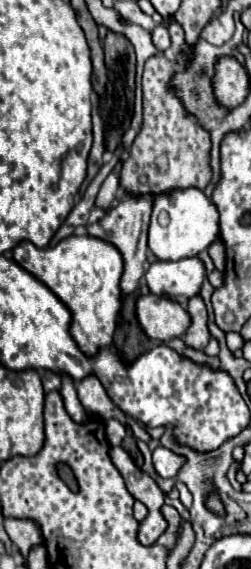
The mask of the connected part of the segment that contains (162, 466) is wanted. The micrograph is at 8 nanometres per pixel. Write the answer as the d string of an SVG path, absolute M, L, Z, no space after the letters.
M156 447L154 453L152 453L152 463L154 463L154 469L160 477L176 477L176 473L182 467L184 459L174 455L170 449Z

